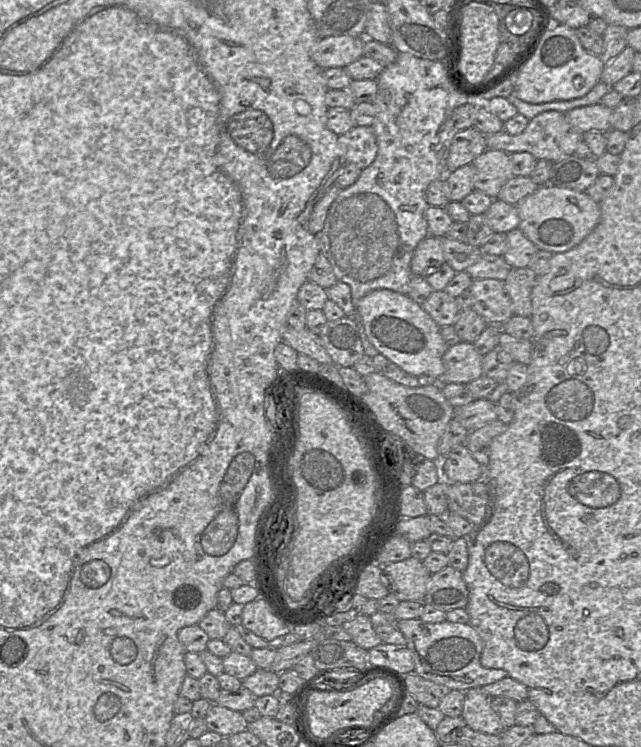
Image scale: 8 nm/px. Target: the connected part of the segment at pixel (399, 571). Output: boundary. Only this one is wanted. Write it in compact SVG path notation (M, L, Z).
M412 556L386 565L383 572L391 578L391 593L401 601L422 601L428 591L431 573L421 560Z

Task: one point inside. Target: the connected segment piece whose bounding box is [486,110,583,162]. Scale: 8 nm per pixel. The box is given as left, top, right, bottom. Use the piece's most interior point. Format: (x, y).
(550, 135)

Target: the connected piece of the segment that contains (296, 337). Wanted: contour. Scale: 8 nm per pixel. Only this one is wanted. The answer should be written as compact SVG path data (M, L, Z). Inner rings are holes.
M286 327L281 342L285 342L298 354L304 354L316 360L319 364L332 363L320 337L308 329L295 330Z

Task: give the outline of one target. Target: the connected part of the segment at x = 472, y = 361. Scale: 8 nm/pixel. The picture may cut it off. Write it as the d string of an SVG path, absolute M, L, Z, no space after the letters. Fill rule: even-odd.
M460 341L450 346L443 355L444 372L437 381L439 385L467 384L483 374L483 356L469 342Z

